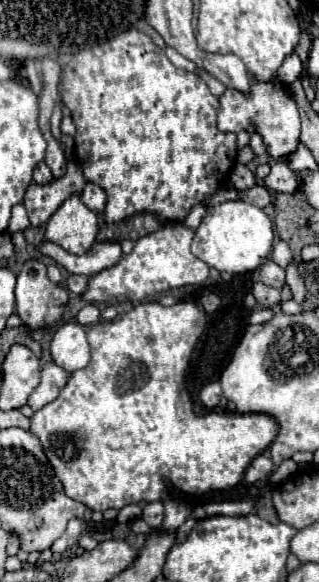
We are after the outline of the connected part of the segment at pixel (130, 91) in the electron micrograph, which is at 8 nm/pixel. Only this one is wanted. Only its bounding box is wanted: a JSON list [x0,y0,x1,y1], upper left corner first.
[62,28,238,222]

